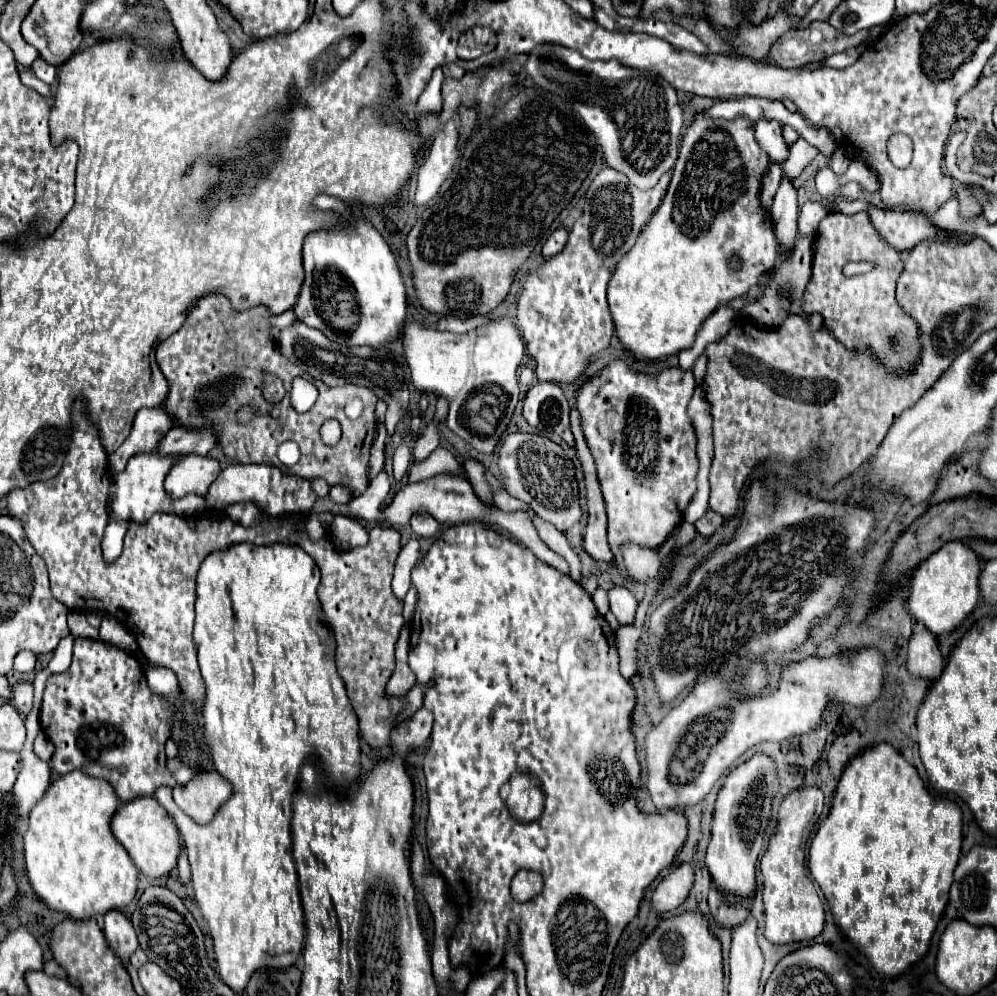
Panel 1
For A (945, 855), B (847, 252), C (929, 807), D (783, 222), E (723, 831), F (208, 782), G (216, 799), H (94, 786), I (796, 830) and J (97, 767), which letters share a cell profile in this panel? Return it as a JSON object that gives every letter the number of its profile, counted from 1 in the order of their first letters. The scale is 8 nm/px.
{"A":1,"B":2,"C":1,"D":3,"E":4,"F":5,"G":5,"H":6,"I":7,"J":8}

